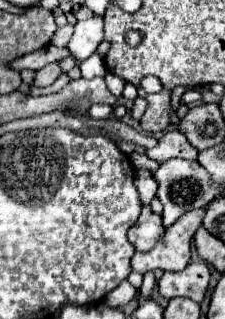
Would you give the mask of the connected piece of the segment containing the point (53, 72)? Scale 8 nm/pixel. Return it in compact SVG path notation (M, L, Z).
M51 63L51 65L47 65L47 67L43 67L43 69L37 71L33 85L37 85L37 87L47 87L47 85L51 85L57 77L61 77L61 73L63 73L63 71L61 71L59 63Z

